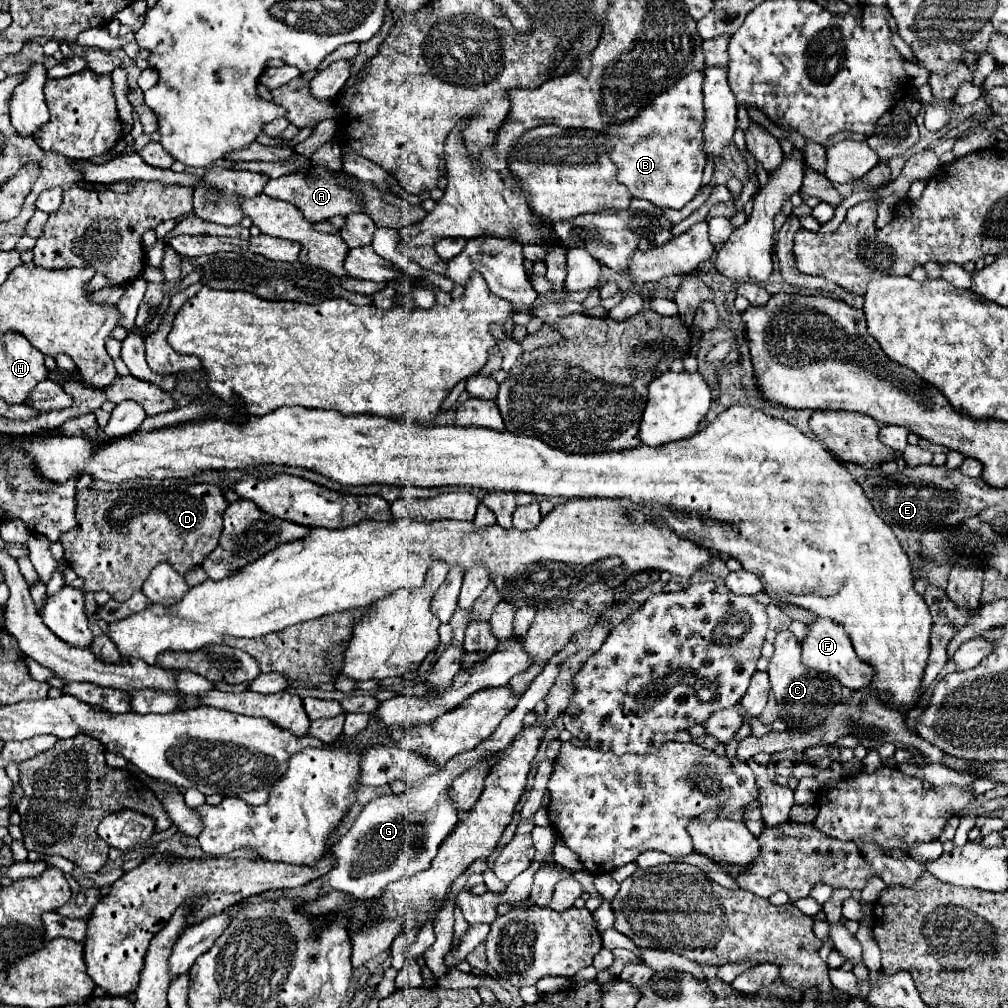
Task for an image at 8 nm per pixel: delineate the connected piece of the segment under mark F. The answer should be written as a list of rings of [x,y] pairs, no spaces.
[[[818,618],[814,624],[808,626],[808,636],[802,642],[802,662],[808,668],[832,672],[850,690],[860,690],[860,688],[870,686],[872,676],[874,676],[874,668],[856,656],[844,628],[840,624],[834,624],[828,618]]]

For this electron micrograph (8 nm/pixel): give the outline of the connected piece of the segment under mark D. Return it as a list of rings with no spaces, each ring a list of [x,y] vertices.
[[[186,484],[186,486],[182,486],[180,490],[174,490],[174,488],[150,488],[150,490],[140,490],[140,492],[138,492],[138,490],[128,490],[128,492],[124,492],[124,490],[120,490],[120,492],[98,492],[98,490],[84,488],[84,490],[80,490],[80,492],[76,494],[76,520],[78,520],[78,526],[72,528],[70,532],[62,534],[62,538],[60,538],[60,542],[62,542],[62,546],[64,546],[64,560],[66,560],[68,566],[84,580],[84,586],[80,588],[84,594],[94,592],[94,590],[106,590],[116,602],[124,602],[124,600],[128,600],[134,592],[142,590],[142,584],[144,584],[144,580],[148,578],[150,570],[152,570],[156,564],[160,564],[160,562],[168,562],[168,564],[170,564],[176,572],[180,572],[182,576],[184,576],[186,572],[190,572],[192,568],[200,566],[200,564],[204,562],[204,558],[218,546],[218,538],[220,538],[220,532],[222,532],[222,514],[224,514],[226,508],[228,508],[228,502],[226,502],[226,498],[224,498],[224,492],[222,492],[222,488],[218,488],[218,486],[214,486],[214,484]]]

